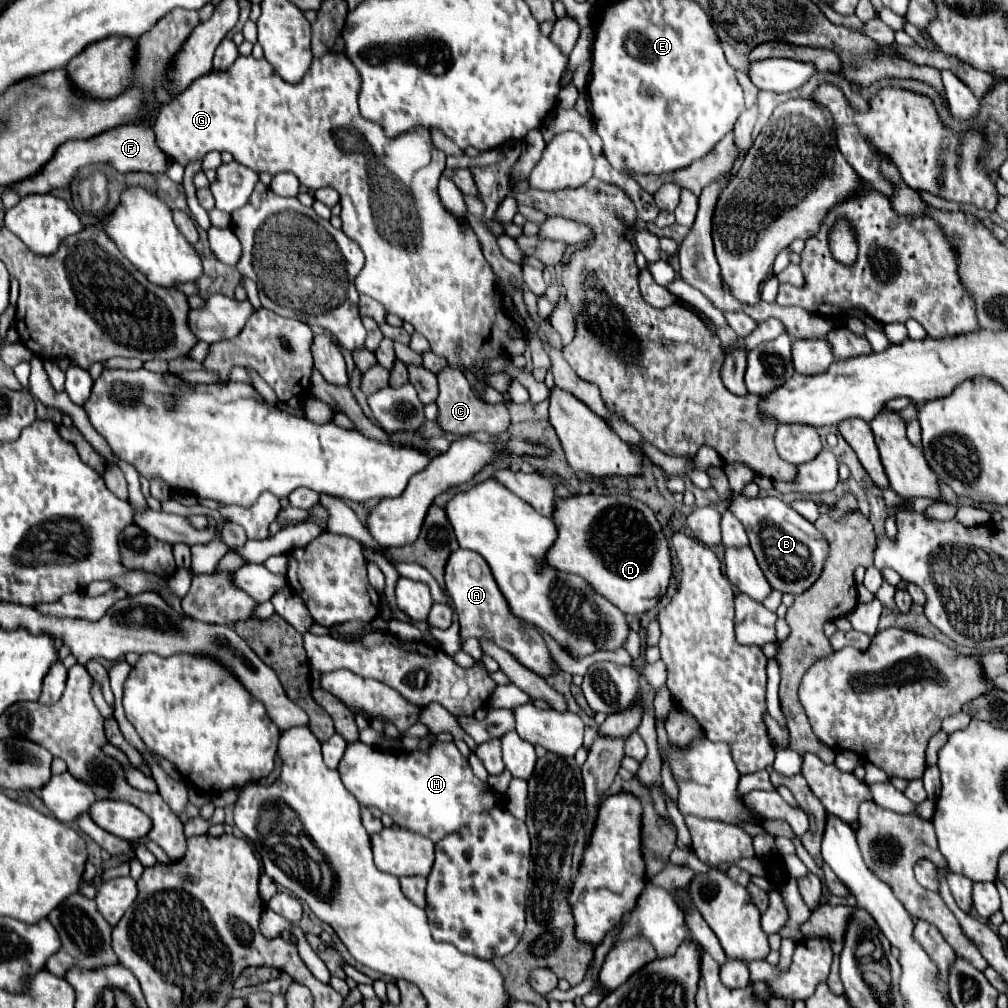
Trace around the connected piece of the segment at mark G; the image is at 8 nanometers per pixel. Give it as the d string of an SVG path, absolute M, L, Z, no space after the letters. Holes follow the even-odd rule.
M326 53L322 55L320 59L314 59L306 77L300 81L300 83L288 83L284 81L274 69L272 65L266 61L266 59L254 59L252 55L250 57L238 57L234 61L234 65L228 69L228 71L212 71L208 75L202 75L198 79L194 79L172 103L168 103L166 107L160 109L158 113L158 119L152 127L154 135L156 135L156 145L176 163L180 163L182 167L186 167L188 163L192 161L202 161L206 153L210 151L228 151L232 153L234 161L250 167L252 171L256 173L270 173L270 175L278 175L280 171L290 171L294 173L298 179L300 179L300 185L316 191L316 189L322 189L322 187L332 187L340 193L340 205L342 205L342 231L346 237L350 237L352 241L356 241L366 257L366 263L362 267L362 271L358 273L356 277L356 289L358 293L364 293L376 301L380 301L388 313L392 315L398 315L400 319L408 321L418 333L422 333L428 341L430 341L430 347L432 347L432 353L440 355L440 357L446 357L448 359L448 365L450 367L460 367L464 365L466 369L470 369L472 373L480 375L486 373L484 369L484 359L492 359L492 357L512 357L512 355L518 355L518 353L524 353L524 345L528 343L524 335L520 337L512 337L512 323L510 323L510 317L506 313L506 309L502 309L502 297L498 293L498 281L494 277L494 271L490 269L488 261L482 257L482 249L480 249L480 241L476 239L474 231L470 229L462 229L462 225L458 225L458 221L454 221L454 217L450 217L442 205L440 205L440 199L438 199L438 193L436 193L436 187L438 187L438 179L442 175L442 169L444 169L444 161L446 161L446 155L438 149L434 149L432 141L430 141L430 133L426 129L412 129L410 133L406 135L400 135L398 139L390 139L382 133L382 127L380 125L374 125L370 121L366 121L364 117L360 117L360 111L358 111L358 73L354 69L354 65L348 61L348 57L344 53ZM320 153L328 153L332 157L344 157L346 161L358 161L358 163L320 163Z

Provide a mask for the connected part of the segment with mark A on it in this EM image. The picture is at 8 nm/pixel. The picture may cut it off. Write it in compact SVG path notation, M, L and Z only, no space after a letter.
M456 549L446 561L444 581L460 615L460 637L462 639L490 637L502 649L508 649L514 657L518 657L522 665L526 665L528 669L534 669L534 673L552 677L552 659L550 659L544 639L532 627L526 627L516 615L510 613L506 599L502 597L490 573L490 567L482 555L474 551L466 551L466 549Z

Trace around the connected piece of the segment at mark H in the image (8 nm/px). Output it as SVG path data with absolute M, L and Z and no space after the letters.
M362 741L350 743L340 765L338 773L342 777L344 787L364 805L364 807L378 807L382 813L390 815L392 821L408 829L412 833L418 833L422 837L428 837L430 841L438 843L450 833L458 833L464 827L468 827L470 817L476 813L488 813L500 805L498 793L484 781L480 781L468 763L468 759L458 751L458 747L450 743L436 743L426 751L380 751L376 747L364 745Z

